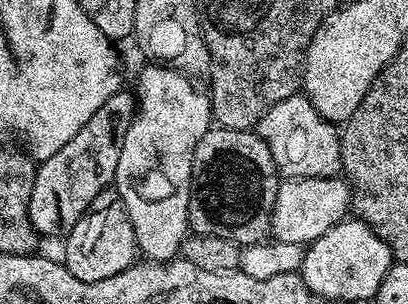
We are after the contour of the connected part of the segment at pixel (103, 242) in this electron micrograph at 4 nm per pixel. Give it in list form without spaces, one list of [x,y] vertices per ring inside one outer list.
[[[115,189],[101,191],[91,201],[85,216],[77,222],[64,236],[65,268],[79,281],[107,281],[107,277],[115,277],[115,273],[123,273],[138,258],[135,229],[131,225],[131,217],[127,217],[127,209],[121,200],[121,194]]]

